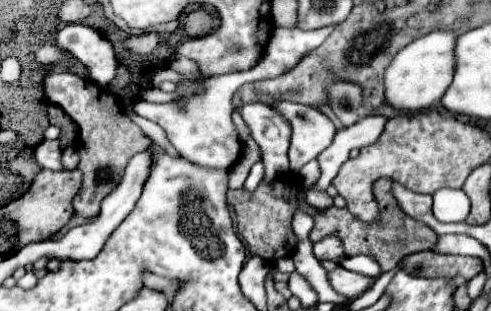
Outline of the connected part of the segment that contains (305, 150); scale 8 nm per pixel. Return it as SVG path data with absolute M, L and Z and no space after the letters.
M274 100L270 104L292 126L290 138L290 170L300 170L306 162L314 160L324 148L330 146L336 126L316 108L288 100Z

